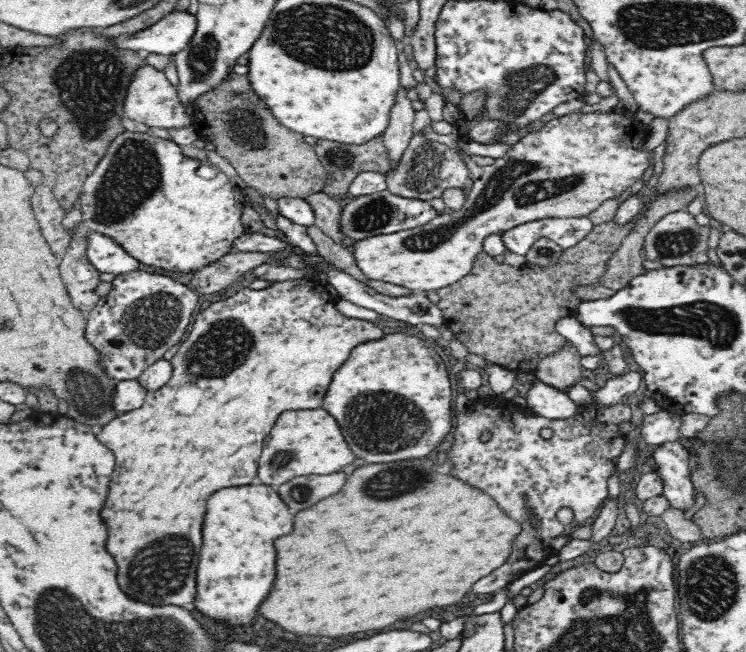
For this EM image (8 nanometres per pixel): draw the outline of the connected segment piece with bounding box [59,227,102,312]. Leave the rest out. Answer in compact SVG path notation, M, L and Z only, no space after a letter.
M84 228L72 237L59 266L62 283L66 286L71 299L79 308L91 311L101 300L100 271L88 262L84 252Z

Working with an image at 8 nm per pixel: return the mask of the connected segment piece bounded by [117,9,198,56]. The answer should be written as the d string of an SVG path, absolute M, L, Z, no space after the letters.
M172 10L151 26L117 38L124 48L146 50L148 53L178 54L182 52L198 28L197 14L187 10Z

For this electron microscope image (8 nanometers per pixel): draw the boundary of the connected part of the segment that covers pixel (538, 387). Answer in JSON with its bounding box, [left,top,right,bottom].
[527,380,578,420]

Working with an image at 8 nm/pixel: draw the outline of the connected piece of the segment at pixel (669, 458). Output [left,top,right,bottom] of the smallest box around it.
[654,443,697,511]

